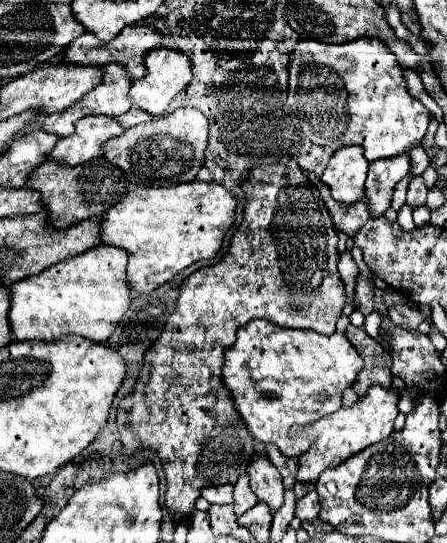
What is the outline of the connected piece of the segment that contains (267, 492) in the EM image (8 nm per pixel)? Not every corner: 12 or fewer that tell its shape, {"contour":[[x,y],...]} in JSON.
{"contour":[[256,455],[248,467],[258,501],[276,513],[284,485],[268,457]]}

